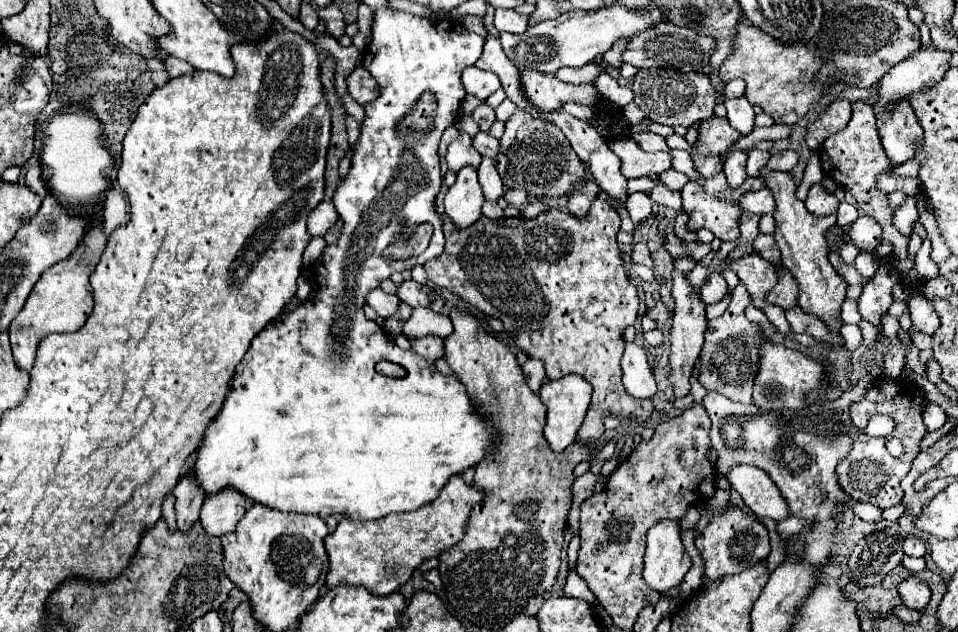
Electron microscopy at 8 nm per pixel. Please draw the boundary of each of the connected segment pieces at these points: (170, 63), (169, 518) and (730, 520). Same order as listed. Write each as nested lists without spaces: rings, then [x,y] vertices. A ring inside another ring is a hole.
[[[169,56],[169,58],[165,60],[165,68],[167,68],[167,74],[169,74],[171,78],[177,78],[177,76],[183,76],[183,74],[189,74],[189,72],[195,72],[193,66],[189,66],[187,62],[177,60],[177,58],[173,58],[173,56]]]
[[[171,494],[169,498],[165,498],[165,502],[163,502],[163,520],[167,522],[167,526],[171,528],[171,530],[177,530],[177,524],[175,524],[175,510],[173,510],[173,502],[175,502],[175,496]]]
[[[733,504],[727,512],[717,514],[707,524],[707,528],[697,534],[695,546],[703,558],[703,576],[707,580],[719,580],[723,576],[739,574],[741,570],[747,570],[749,566],[763,562],[771,552],[767,528]]]

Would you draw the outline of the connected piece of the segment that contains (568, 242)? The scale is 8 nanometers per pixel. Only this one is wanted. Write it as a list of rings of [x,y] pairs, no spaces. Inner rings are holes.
[[[597,198],[591,204],[589,214],[583,218],[575,218],[570,213],[551,208],[533,220],[491,220],[483,216],[473,226],[457,230],[453,222],[447,216],[443,216],[443,232],[447,240],[445,250],[441,256],[429,260],[423,266],[427,278],[433,284],[453,292],[455,296],[469,302],[483,314],[499,318],[503,322],[505,334],[517,340],[521,350],[525,350],[531,358],[543,360],[545,372],[551,380],[557,380],[567,374],[579,374],[593,386],[589,418],[585,418],[577,432],[577,440],[581,442],[601,438],[605,416],[637,418],[643,422],[653,412],[651,402],[633,398],[621,382],[619,362],[625,348],[623,330],[631,326],[637,318],[639,296],[635,292],[635,286],[627,280],[625,264],[619,256],[619,246],[615,238],[619,226],[619,214],[613,210],[609,202],[601,198]]]

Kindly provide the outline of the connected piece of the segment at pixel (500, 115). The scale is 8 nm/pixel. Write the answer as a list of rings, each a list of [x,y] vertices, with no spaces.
[[[507,98],[495,108],[495,114],[497,114],[497,120],[501,120],[501,122],[507,122],[509,118],[511,118],[511,114],[515,112],[515,104],[513,102],[509,102]]]

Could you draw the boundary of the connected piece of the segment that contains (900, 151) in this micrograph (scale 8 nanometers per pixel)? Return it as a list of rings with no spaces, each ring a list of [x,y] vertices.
[[[909,100],[897,102],[897,110],[893,110],[893,114],[877,118],[877,130],[893,166],[899,166],[913,158],[915,142],[921,138],[923,132]]]

